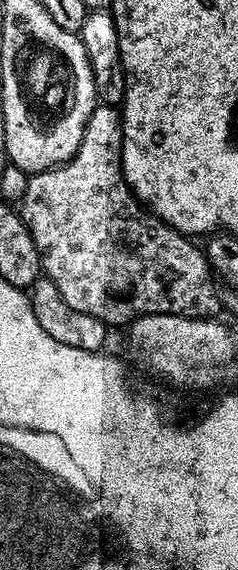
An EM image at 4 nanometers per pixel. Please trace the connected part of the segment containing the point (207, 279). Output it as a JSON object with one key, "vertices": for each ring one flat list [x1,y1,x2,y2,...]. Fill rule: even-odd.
{"vertices":[[97,104,86,128,82,132,82,144,69,162,43,170,29,177,24,197,19,199,18,209,38,248,43,277,54,280,62,300,86,316,98,316,109,327,127,327,137,318,147,314,177,314,180,317,209,318,222,306,222,298,216,295,214,272,208,265,203,249,195,246,191,237,185,236,157,218,136,199,128,183,124,181,124,168,120,165,120,153,124,147,124,120,115,106]]}

